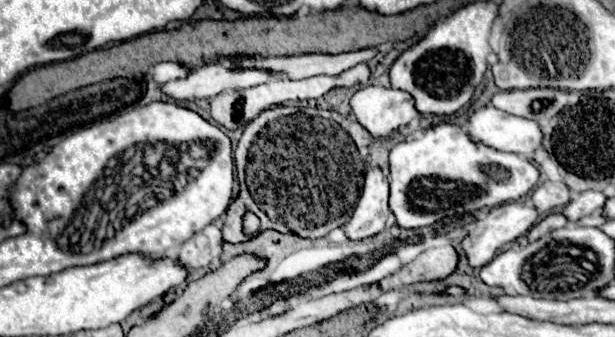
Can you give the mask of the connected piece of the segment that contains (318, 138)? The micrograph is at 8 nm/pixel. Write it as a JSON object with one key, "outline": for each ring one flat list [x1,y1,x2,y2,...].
{"outline":[[278,105,260,113,244,129,238,147,234,150,240,192,226,211,222,239,228,243,249,239,242,231,242,220,248,211,256,213,260,219,260,231,292,231,294,235,309,239,324,237,334,227,344,223,336,217,348,213,356,205,364,185,366,169,362,165,360,153,356,151,356,145,352,139,348,139,348,135,354,139,354,143,370,143,368,131,356,121,346,121,342,129,328,119,314,119,312,115,304,115,304,109,288,105]]}

